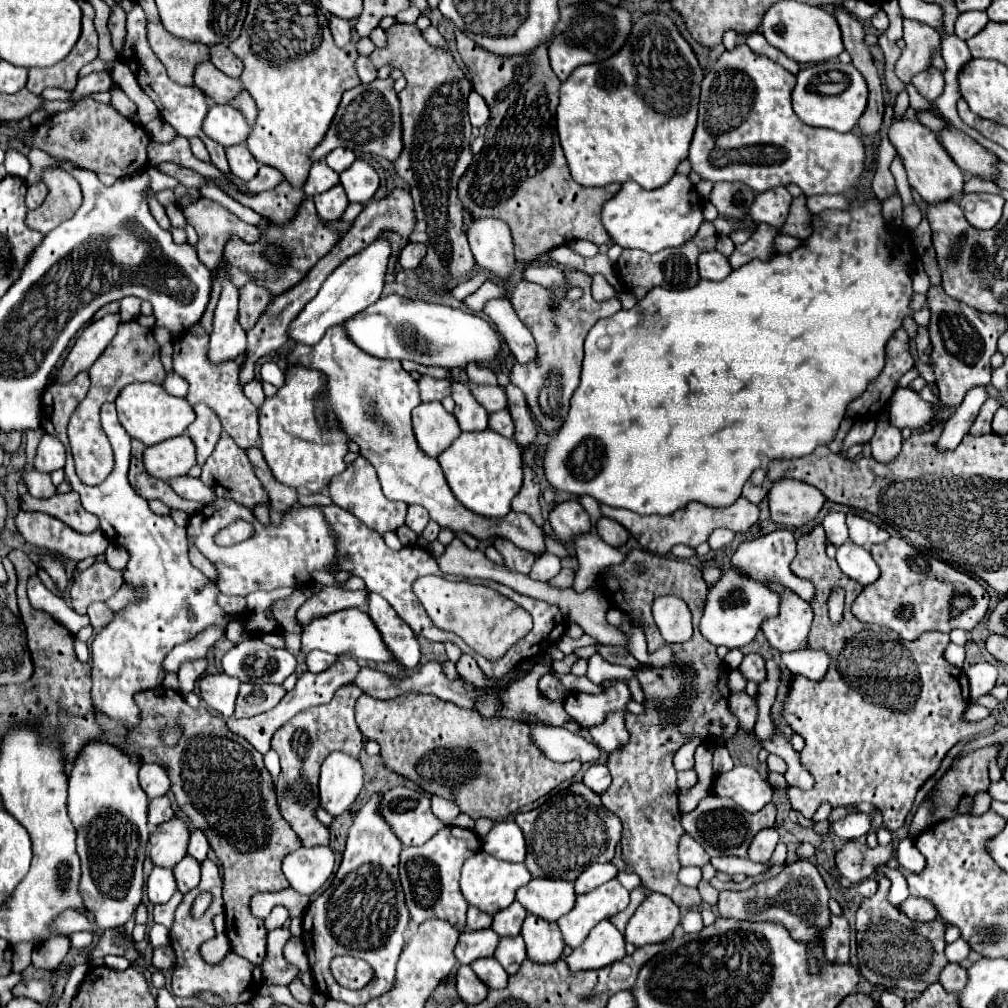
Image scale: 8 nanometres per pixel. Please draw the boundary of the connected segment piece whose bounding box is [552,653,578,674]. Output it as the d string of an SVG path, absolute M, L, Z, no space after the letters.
M573 653L567 655L563 660L552 663L552 668L556 673L569 674L573 664L577 661L578 657Z

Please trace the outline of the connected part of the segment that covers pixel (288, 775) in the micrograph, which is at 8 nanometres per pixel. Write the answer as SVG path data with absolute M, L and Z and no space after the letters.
M353 683L339 687L335 691L335 697L327 705L311 707L297 713L291 721L279 727L271 739L271 749L275 749L281 757L281 775L275 783L279 809L305 847L329 845L329 829L315 819L315 809L319 807L319 799L317 799L319 767L323 759L333 751L359 757L363 749L363 735L357 729L353 707L361 693L363 691Z

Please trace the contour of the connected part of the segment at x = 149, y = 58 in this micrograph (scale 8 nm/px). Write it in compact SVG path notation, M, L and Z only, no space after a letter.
M133 5L133 9L127 13L127 35L125 35L125 41L131 45L133 57L127 57L127 55L125 55L123 59L125 59L125 63L129 65L129 69L135 73L135 77L137 77L141 89L155 101L155 105L157 105L161 117L163 117L171 127L175 127L175 131L177 131L179 135L183 135L183 137L199 137L199 139L205 143L205 147L207 147L207 151L209 151L209 155L211 155L211 163L213 163L221 173L229 175L231 169L229 169L229 165L227 165L225 149L223 149L219 143L211 141L211 139L203 133L203 129L201 129L201 123L203 123L205 113L207 113L205 95L203 95L197 87L181 87L181 85L173 83L173 81L167 77L163 63L155 57L155 53L151 51L151 47L149 47L149 43L147 43L147 39L145 39L145 13L143 13L143 9L141 9L139 5Z

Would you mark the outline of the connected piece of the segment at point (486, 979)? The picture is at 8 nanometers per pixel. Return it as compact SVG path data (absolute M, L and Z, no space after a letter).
M479 959L471 965L471 969L477 973L477 977L489 987L489 989L505 989L507 985L507 973L501 969L501 965L491 959Z

